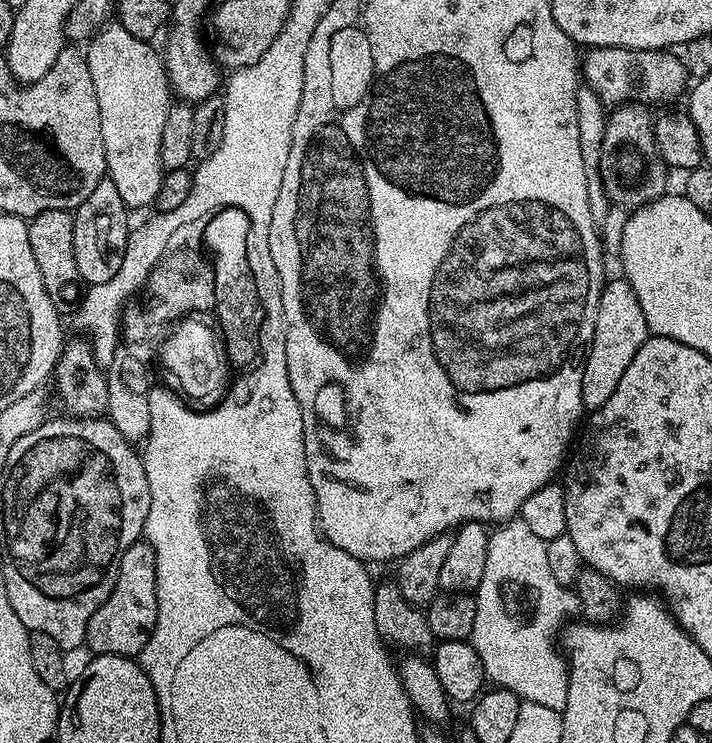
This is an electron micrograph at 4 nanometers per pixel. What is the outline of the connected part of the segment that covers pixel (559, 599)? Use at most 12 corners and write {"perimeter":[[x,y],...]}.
{"perimeter":[[493,527],[470,643],[485,677],[563,713],[579,609],[546,541]]}

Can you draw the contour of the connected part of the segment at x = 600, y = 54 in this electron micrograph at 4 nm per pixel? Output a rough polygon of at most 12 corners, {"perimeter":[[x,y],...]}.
{"perimeter":[[589,48],[582,80],[606,106],[672,100],[672,50]]}

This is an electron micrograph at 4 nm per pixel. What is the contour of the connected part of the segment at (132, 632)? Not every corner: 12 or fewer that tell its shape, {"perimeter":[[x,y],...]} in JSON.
{"perimeter":[[147,540],[122,554],[86,648],[139,657],[158,622],[156,559]]}

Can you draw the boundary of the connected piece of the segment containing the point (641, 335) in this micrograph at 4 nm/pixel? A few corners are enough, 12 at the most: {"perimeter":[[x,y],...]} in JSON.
{"perimeter":[[623,278],[600,292],[582,370],[585,409],[606,406],[648,341]]}

